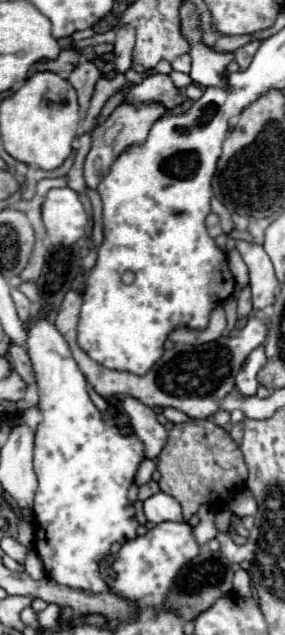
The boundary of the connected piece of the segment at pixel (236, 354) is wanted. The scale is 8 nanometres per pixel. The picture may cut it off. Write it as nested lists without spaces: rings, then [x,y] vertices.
[[[69,290],[65,294],[65,300],[57,314],[55,326],[67,338],[77,366],[87,376],[87,380],[91,382],[95,392],[101,394],[103,398],[113,398],[117,394],[129,394],[147,406],[161,406],[161,408],[171,406],[171,408],[185,412],[191,418],[211,418],[219,410],[221,400],[233,390],[233,380],[235,380],[235,374],[241,370],[241,364],[251,354],[251,350],[255,350],[257,346],[261,346],[265,342],[265,336],[267,336],[267,316],[263,310],[257,310],[249,318],[247,326],[241,330],[231,330],[231,334],[225,334],[225,336],[221,336],[213,342],[201,344],[201,346],[177,344],[177,346],[165,350],[163,358],[147,374],[139,376],[139,374],[131,374],[131,372],[109,370],[109,368],[97,364],[77,344],[77,326],[79,326],[81,304],[83,304],[83,298],[77,292]]]

